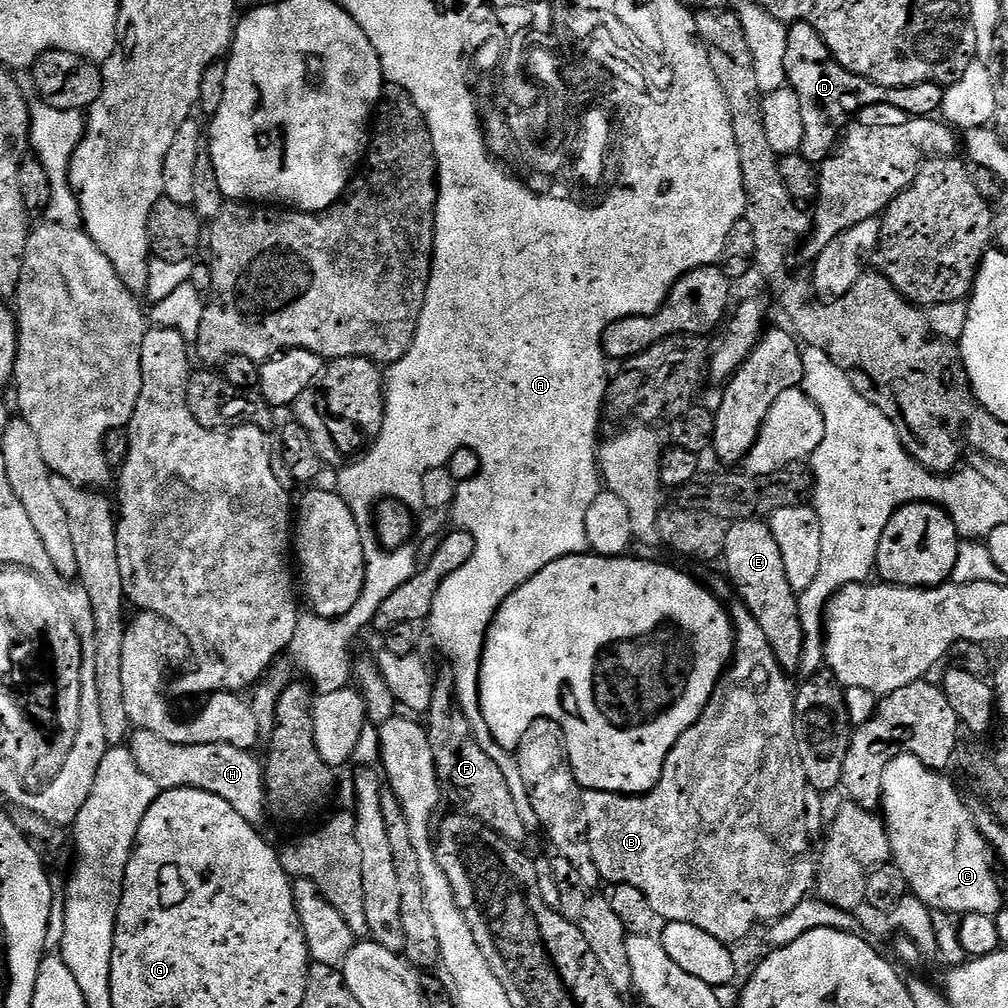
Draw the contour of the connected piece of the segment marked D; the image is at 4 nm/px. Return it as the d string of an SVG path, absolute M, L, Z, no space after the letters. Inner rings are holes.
M794 24L788 28L786 70L787 83L796 91L802 102L804 137L799 155L808 159L813 166L819 166L833 155L841 139L842 129L849 123L848 103L856 96L852 87L858 84L857 77L847 72L830 54L830 50L816 35L814 26L809 24Z

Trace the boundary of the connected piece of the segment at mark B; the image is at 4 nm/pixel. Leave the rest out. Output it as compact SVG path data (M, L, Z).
M736 602L730 608L732 618L732 627L736 634L736 648L732 652L732 663L726 669L726 675L717 684L714 694L708 699L708 705L704 707L704 713L698 718L698 722L694 722L694 726L690 726L690 730L686 730L682 734L682 738L678 738L678 742L674 742L674 746L670 750L670 754L666 758L666 762L662 766L662 774L658 778L656 785L639 796L626 796L618 792L594 792L591 790L585 791L582 795L582 806L586 814L586 826L588 827L588 841L590 842L590 854L594 854L594 862L596 870L601 881L609 880L609 885L615 886L625 884L626 886L634 886L634 890L642 890L642 894L646 894L646 899L649 900L650 906L654 910L654 914L664 922L686 922L698 926L698 930L706 930L706 934L714 934L714 938L718 938L723 944L736 946L739 940L744 940L759 924L769 926L775 924L776 921L790 914L795 907L803 902L805 897L813 891L816 883L817 861L808 853L808 820L804 817L804 811L808 808L808 795L810 789L808 787L808 779L806 778L806 770L802 766L802 758L798 754L798 738L796 737L796 698L794 695L794 684L791 684L789 673L781 668L780 664L774 658L774 650L770 650L770 642L766 638L766 633L762 631L762 626L758 626L758 622L754 618L754 614L750 614L750 610L745 604Z

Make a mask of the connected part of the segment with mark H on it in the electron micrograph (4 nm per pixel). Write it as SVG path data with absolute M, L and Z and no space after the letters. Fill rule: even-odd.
M135 729L130 736L130 747L138 770L151 778L161 790L170 788L193 788L218 794L226 798L246 822L263 825L266 817L266 793L264 791L264 770L259 759L252 757L247 748L235 748L229 744L188 745L168 740L167 735L150 734L150 730Z

